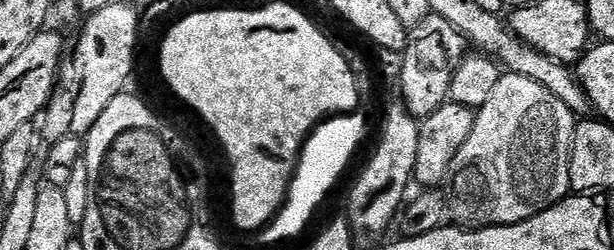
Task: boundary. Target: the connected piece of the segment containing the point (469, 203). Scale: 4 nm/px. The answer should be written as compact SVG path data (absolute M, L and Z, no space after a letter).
M503 73L496 85L496 93L492 93L490 100L482 107L477 108L474 124L472 125L472 133L468 133L468 141L456 153L456 157L454 158L452 168L452 183L454 179L452 211L456 216L457 222L462 225L473 225L478 229L483 227L507 227L513 223L519 223L525 219L536 217L544 209L548 209L562 199L567 198L572 191L570 186L570 150L574 144L575 126L576 117L568 109L568 105L564 105L564 101L560 101L560 97L548 93L548 89L544 89L544 85L536 85L536 81L532 81L532 77Z

